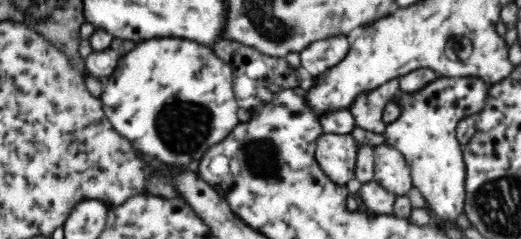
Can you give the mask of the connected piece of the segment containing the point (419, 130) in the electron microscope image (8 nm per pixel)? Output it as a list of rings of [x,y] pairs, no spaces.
[[[472,76],[459,78],[438,77],[436,81],[425,85],[413,94],[399,93],[395,100],[401,107],[401,114],[392,123],[387,124],[385,136],[388,144],[398,149],[407,159],[411,169],[413,187],[424,196],[428,208],[442,220],[456,222],[464,214],[466,199],[466,164],[463,160],[463,148],[457,138],[457,125],[463,117],[475,116],[482,111],[488,99],[488,83]]]

